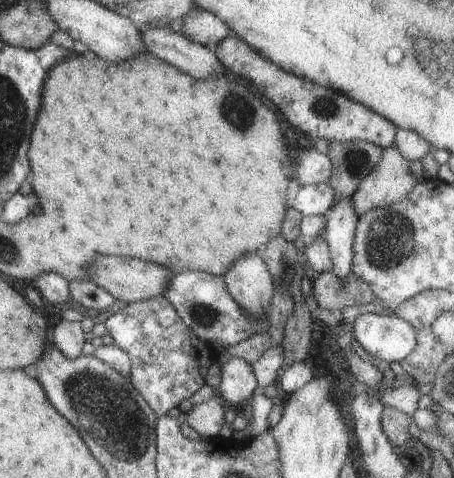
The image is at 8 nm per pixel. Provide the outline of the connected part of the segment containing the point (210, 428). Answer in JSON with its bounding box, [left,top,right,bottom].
[180,399,223,439]

